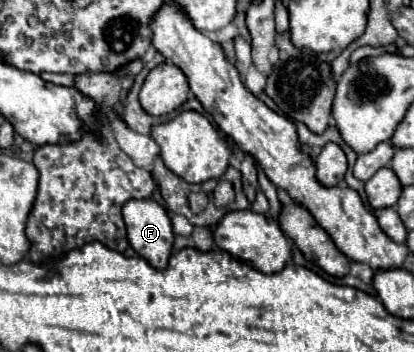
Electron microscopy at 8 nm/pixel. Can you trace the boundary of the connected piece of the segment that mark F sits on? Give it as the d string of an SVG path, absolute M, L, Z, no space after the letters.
M130 199L122 207L122 217L132 249L154 269L166 269L174 243L174 231L166 209L154 199Z

